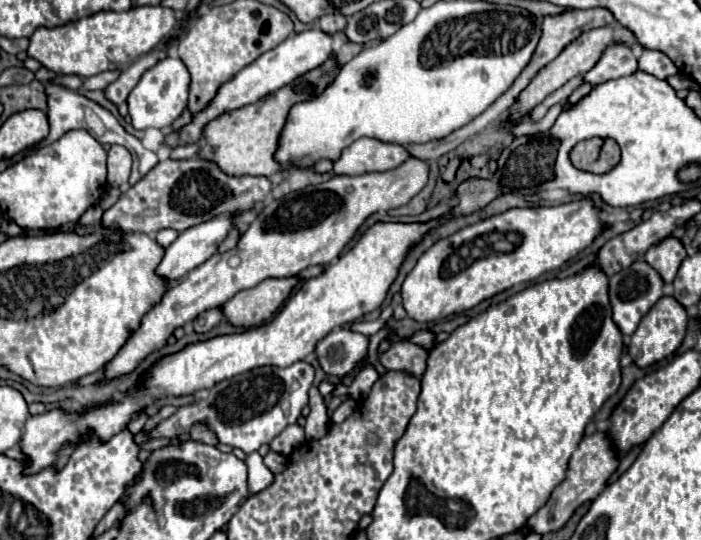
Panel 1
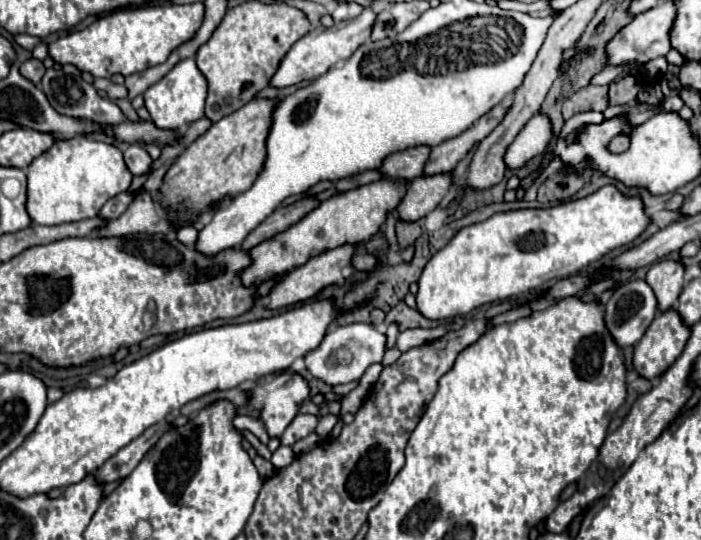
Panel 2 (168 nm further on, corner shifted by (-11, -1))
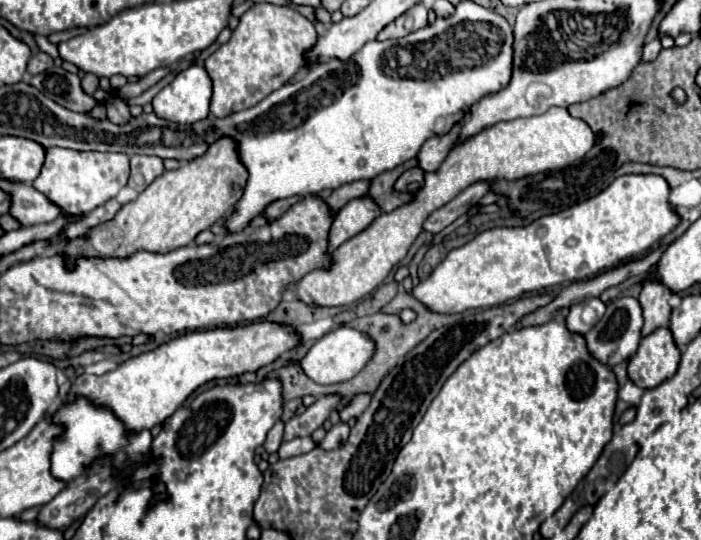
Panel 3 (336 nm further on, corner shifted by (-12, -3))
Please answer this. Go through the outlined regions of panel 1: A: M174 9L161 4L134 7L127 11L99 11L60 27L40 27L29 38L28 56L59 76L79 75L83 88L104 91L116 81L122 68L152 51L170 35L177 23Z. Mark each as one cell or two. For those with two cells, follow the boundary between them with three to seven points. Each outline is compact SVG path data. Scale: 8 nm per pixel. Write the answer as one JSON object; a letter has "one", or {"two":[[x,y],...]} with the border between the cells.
{"A":{"two":[[119,70],[103,70],[83,78]]}}

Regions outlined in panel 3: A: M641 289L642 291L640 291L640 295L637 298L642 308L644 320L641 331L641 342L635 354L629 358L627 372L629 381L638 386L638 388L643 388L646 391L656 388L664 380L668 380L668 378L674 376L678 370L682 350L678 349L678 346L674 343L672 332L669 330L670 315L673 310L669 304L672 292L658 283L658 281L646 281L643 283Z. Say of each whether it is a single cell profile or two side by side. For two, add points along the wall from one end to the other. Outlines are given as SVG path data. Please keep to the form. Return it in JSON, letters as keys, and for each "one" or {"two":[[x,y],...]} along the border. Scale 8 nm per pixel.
{"A":{"two":[[668,327],[658,327],[641,337]]}}

